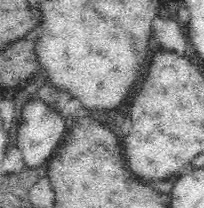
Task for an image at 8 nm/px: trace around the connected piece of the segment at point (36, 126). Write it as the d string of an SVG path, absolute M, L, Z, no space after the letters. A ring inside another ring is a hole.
M33 98L24 105L18 126L17 147L26 169L44 165L67 134L67 123L56 108Z

